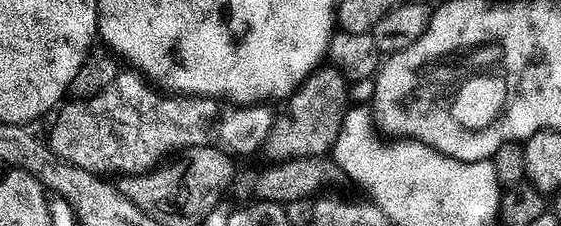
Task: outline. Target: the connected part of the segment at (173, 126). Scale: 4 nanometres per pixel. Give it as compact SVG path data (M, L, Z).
M134 70L120 71L113 82L93 94L93 98L72 99L70 103L64 103L54 113L55 125L51 128L51 136L49 135L51 149L61 158L65 158L65 162L73 162L73 166L81 166L81 170L89 170L104 178L139 176L142 172L160 167L172 154L197 146L211 144L214 148L230 152L236 157L247 156L255 151L258 153L267 141L273 119L270 107L261 104L232 104L225 100L214 100L212 96L178 97L164 94Z

